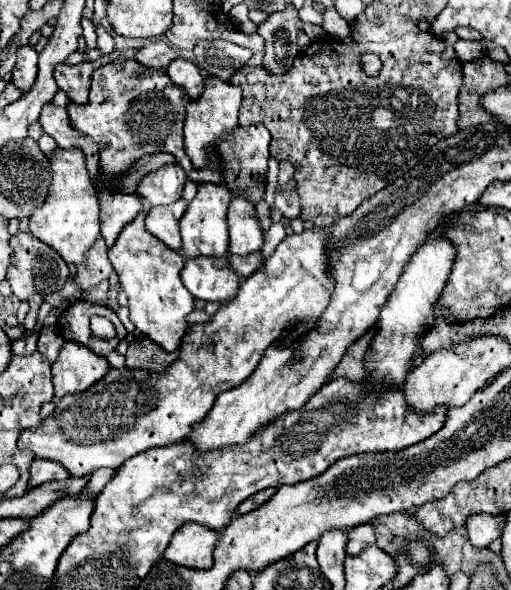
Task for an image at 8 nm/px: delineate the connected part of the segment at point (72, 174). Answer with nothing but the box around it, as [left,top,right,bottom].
[29,148,101,264]

